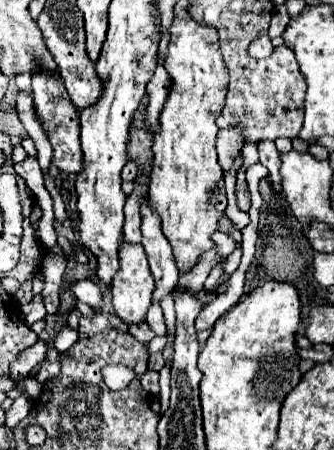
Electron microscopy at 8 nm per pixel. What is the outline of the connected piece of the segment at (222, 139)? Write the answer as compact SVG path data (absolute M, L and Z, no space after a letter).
M228 127L228 129L218 131L218 139L216 139L218 163L224 171L232 169L234 157L242 151L242 145L244 145L244 135L240 127Z

